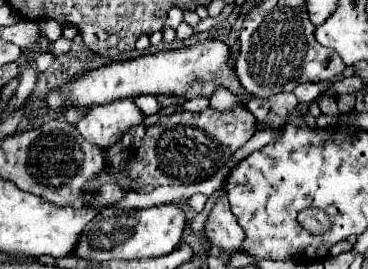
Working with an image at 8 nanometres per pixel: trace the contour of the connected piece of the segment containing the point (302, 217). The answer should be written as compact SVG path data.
M305 209L305 211L299 213L297 221L299 221L299 225L301 225L305 231L309 231L309 233L313 233L313 235L321 235L321 233L325 233L325 231L331 229L329 217L327 217L327 213L321 211L321 209Z

